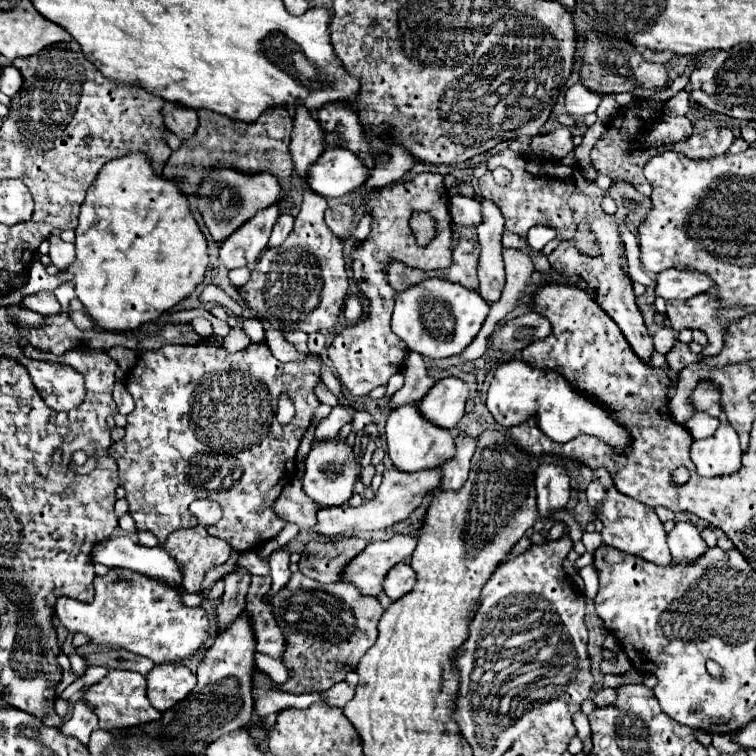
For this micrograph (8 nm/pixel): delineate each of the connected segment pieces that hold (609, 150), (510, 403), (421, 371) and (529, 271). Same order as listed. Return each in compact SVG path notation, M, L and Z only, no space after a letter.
M609 126L591 148L591 162L595 170L607 174L611 180L621 176L633 182L635 188L648 197L652 193L652 186L643 176L643 166L651 156L653 150L647 150L645 154L637 150L635 160L623 160L623 128L619 126Z
M509 360L497 366L493 382L487 392L487 408L493 414L495 422L501 424L503 428L521 424L527 418L541 412L545 416L535 416L537 425L542 427L544 433L555 442L569 442L579 434L595 434L609 446L613 446L617 452L623 452L623 448L627 448L629 444L627 432L621 426L617 426L615 420L611 420L611 416L607 416L607 412L601 406L591 404L581 394L573 392L573 388L559 373L531 368L523 360Z
M407 352L403 364L401 364L401 374L405 376L405 384L399 392L393 394L391 398L391 408L403 406L403 404L419 404L421 396L435 384L435 378L427 374L427 366L423 364L423 356L415 352Z
M505 250L503 252L503 258L505 258L505 274L507 274L507 284L505 284L505 290L503 290L503 296L499 298L499 302L491 304L491 312L477 336L475 342L481 342L481 340L487 340L487 336L493 332L495 324L507 314L511 312L525 286L531 282L531 276L535 272L535 266L533 266L533 260L529 254L521 252L521 250Z

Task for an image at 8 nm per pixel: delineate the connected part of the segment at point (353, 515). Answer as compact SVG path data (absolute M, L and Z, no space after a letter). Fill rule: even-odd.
M389 468L383 472L383 482L375 494L375 498L367 500L365 504L353 508L349 504L343 506L329 506L329 508L319 508L317 512L317 524L315 532L325 538L335 538L337 534L361 534L369 530L379 530L387 528L395 522L405 520L423 500L423 496L441 484L441 474L437 470L421 470L421 472L399 472L397 468Z

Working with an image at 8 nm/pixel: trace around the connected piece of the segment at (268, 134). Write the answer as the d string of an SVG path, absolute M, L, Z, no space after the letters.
M285 106L267 108L255 122L241 122L231 120L223 114L211 110L199 110L199 128L195 136L181 142L181 146L171 154L167 160L163 174L167 178L179 178L183 182L183 192L189 196L197 196L201 188L201 178L213 172L217 162L231 164L235 170L253 176L261 172L271 172L281 182L281 198L289 198L291 194L291 176L293 176L293 162L289 160L289 134L293 128L293 118Z

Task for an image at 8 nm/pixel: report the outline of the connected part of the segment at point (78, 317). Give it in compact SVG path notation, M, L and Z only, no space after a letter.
M83 309L76 312L72 311L70 318L82 332L95 329L93 319Z

